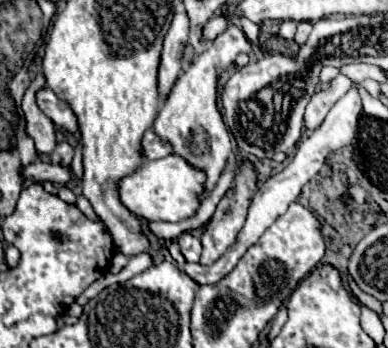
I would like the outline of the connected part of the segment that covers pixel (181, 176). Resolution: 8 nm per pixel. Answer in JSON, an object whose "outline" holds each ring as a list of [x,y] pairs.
{"outline":[[[169,154],[161,160],[145,160],[133,174],[119,180],[117,192],[121,204],[135,216],[143,220],[165,220],[165,222],[181,222],[195,214],[199,208],[197,194],[203,190],[205,176],[199,170],[193,170],[181,156]]]}

